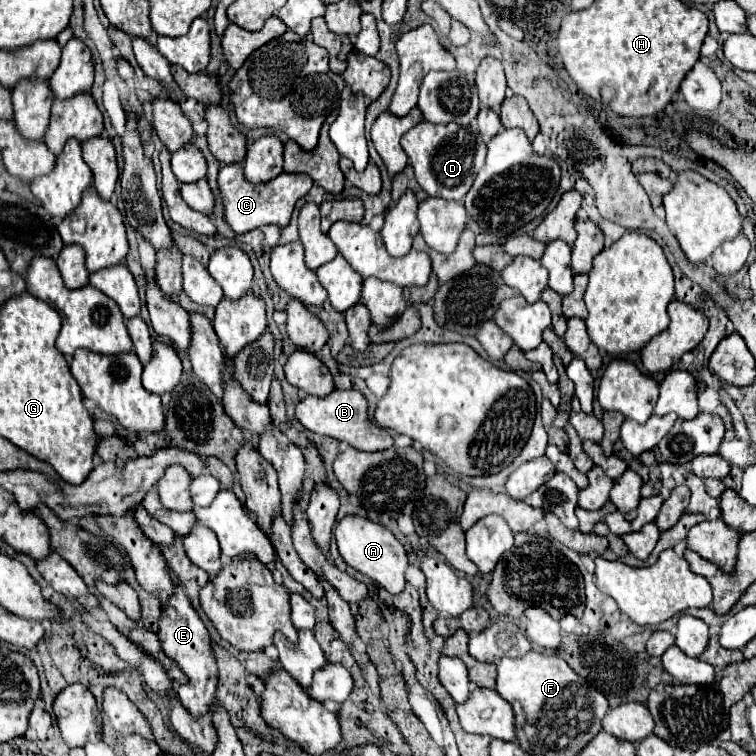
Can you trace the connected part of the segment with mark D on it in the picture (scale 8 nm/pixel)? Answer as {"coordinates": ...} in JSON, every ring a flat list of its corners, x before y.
{"coordinates":[[422,120,402,136,402,148,410,158,420,188,428,192,428,196,440,196,446,200,462,200,466,196,486,158,486,142,482,134,474,130,474,124,432,124]]}

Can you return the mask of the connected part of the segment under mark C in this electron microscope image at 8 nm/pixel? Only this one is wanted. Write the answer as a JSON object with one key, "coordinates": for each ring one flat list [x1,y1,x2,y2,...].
{"coordinates":[[228,164,222,166,218,174,218,184,224,194,224,210,226,210,226,220,232,226,236,234,244,234,248,230,266,226,266,224,278,224,284,228,290,222,294,204,312,188,312,178,306,174,288,174,282,172,270,182,264,184,252,184,244,178,244,168,242,164]]}

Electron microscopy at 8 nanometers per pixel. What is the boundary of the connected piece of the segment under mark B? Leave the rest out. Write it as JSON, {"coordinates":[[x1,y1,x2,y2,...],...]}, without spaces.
{"coordinates":[[334,390,326,398,306,396,296,406,296,418,302,422,302,426,306,430,336,438,336,440,346,442,352,448,358,448,358,450,364,450,364,452,380,452,380,450,388,450,388,448,394,446,394,440,388,434,388,430,370,422,368,402,358,390]]}

